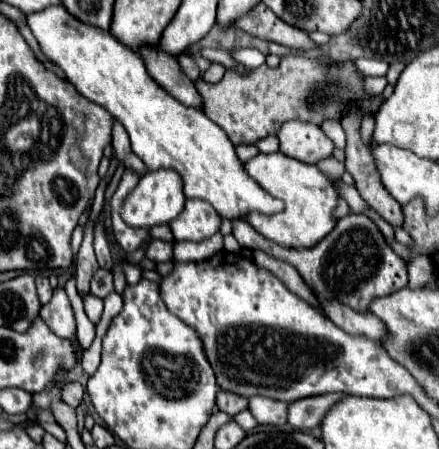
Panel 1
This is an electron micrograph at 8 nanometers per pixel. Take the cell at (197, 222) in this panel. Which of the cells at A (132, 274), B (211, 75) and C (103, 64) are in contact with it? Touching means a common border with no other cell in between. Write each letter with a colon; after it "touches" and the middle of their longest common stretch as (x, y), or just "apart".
A: apart
B: apart
C: touches (208, 203)

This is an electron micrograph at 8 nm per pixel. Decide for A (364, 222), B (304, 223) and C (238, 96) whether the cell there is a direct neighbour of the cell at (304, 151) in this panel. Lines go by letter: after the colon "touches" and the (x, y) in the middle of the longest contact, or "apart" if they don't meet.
A: apart
B: touches (295, 158)
C: touches (299, 120)

